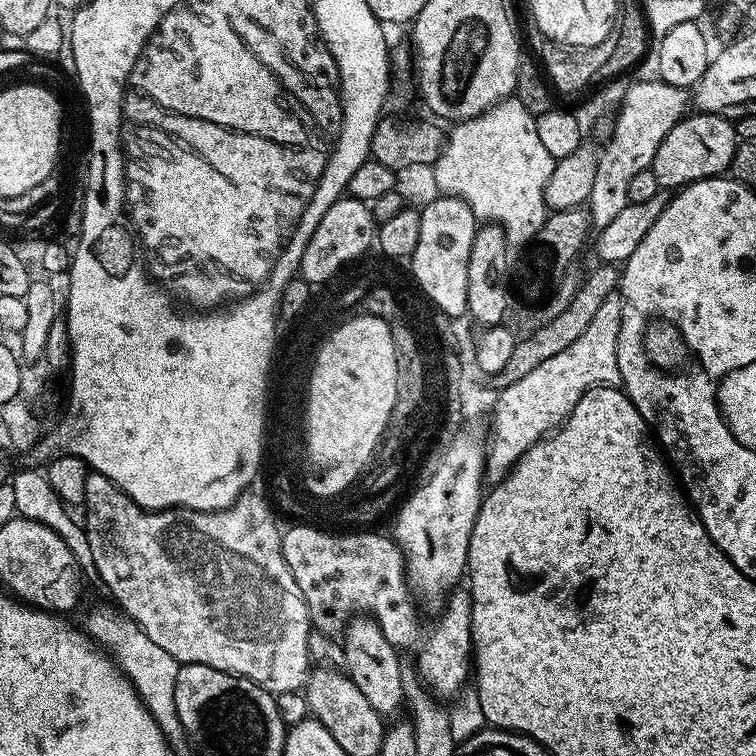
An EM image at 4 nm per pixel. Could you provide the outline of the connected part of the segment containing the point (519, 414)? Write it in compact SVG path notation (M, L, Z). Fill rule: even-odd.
M615 291L606 297L602 306L598 306L598 314L594 314L577 340L564 345L564 349L554 354L554 358L546 358L546 362L534 366L526 377L499 392L495 407L490 412L492 445L487 445L483 462L489 481L503 480L527 448L561 427L588 389L597 386L621 387L616 353L621 326L622 298L619 291Z

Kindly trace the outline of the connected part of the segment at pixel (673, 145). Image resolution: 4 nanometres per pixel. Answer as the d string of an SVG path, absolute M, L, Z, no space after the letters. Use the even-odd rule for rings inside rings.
M698 112L682 118L662 140L651 164L652 173L661 189L668 190L672 184L684 186L717 177L730 167L738 147L735 125L716 113Z

